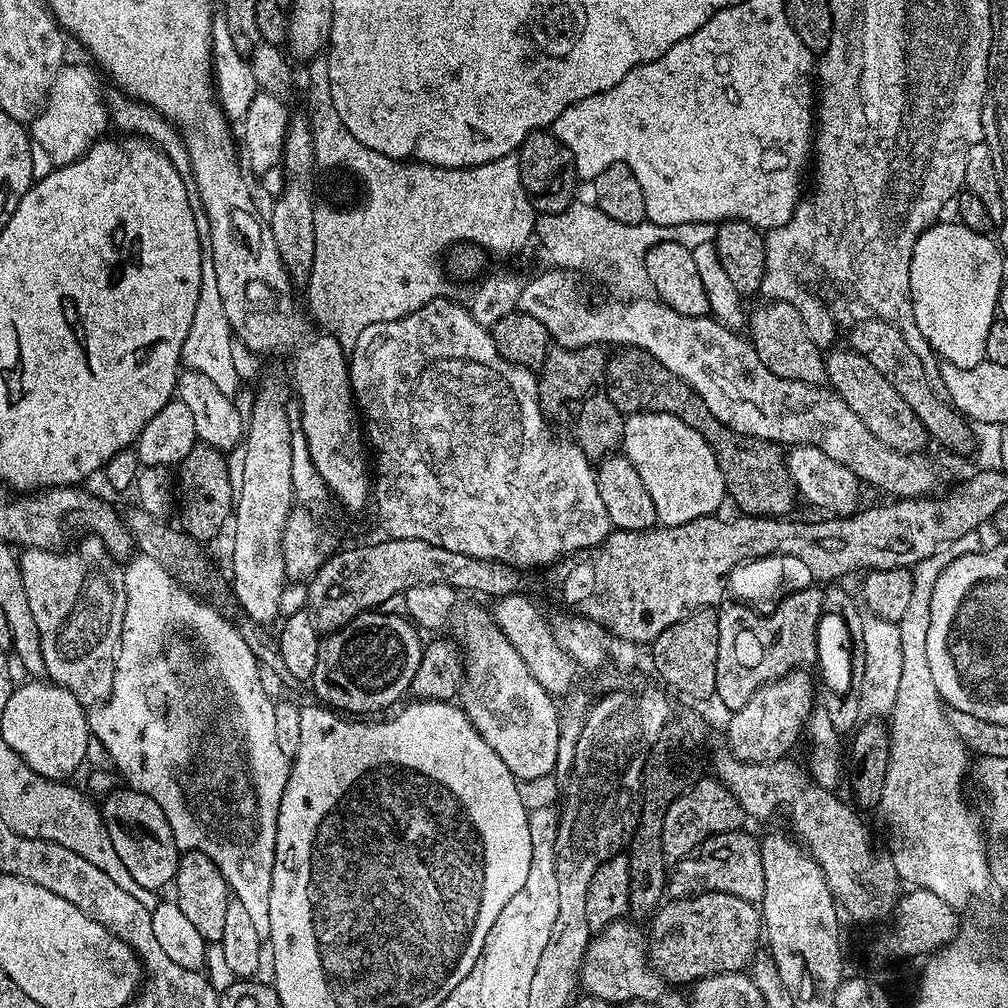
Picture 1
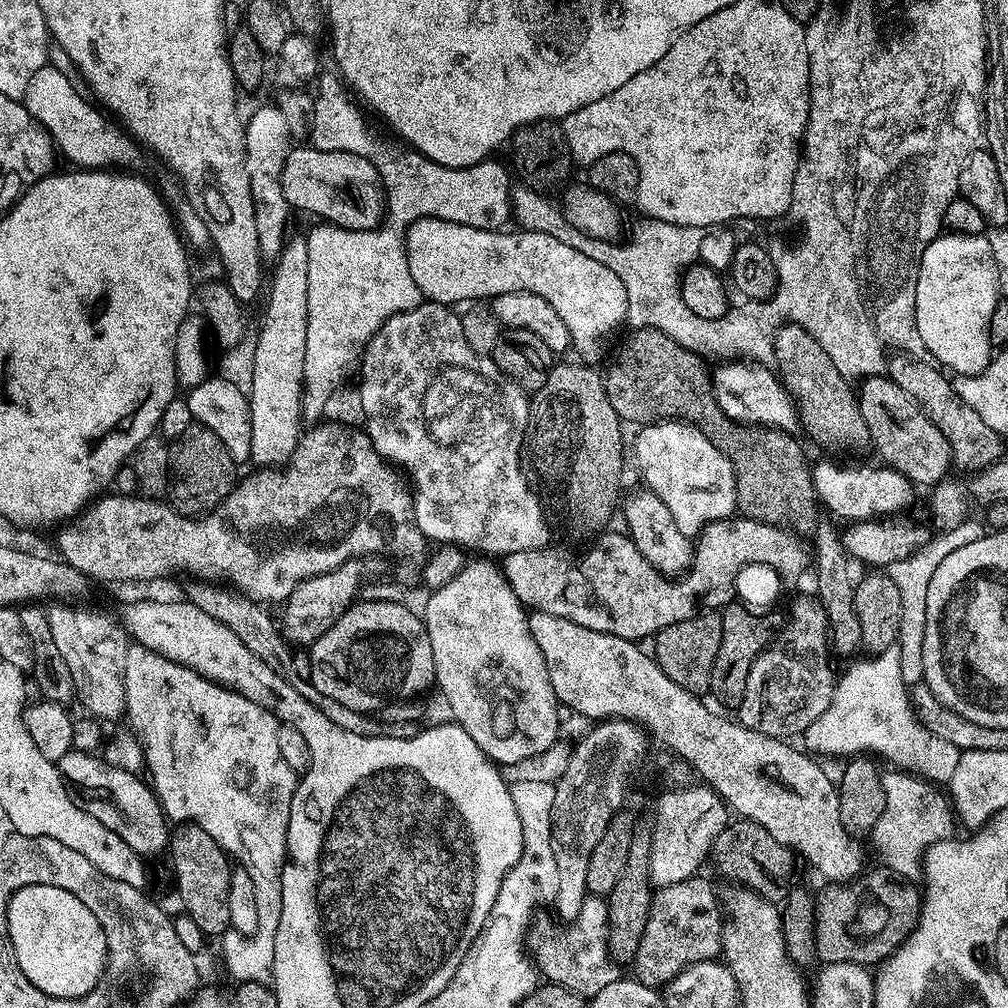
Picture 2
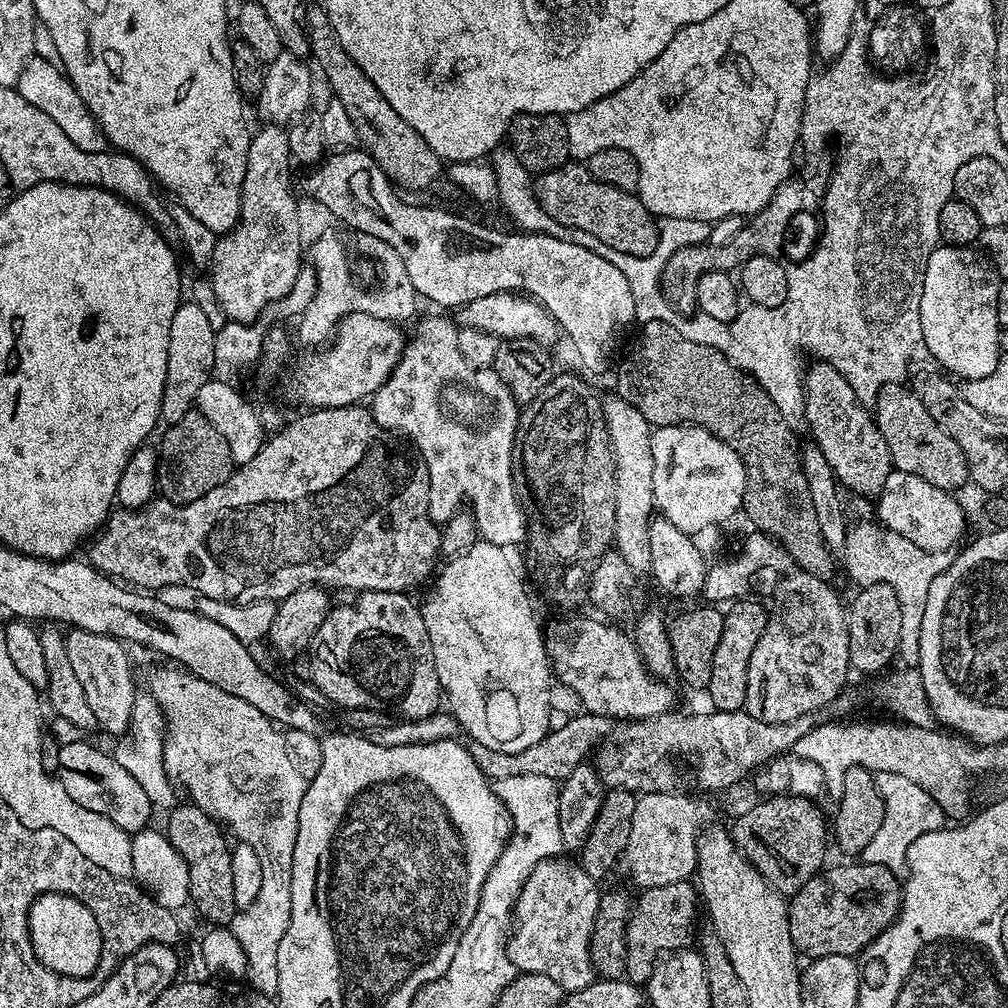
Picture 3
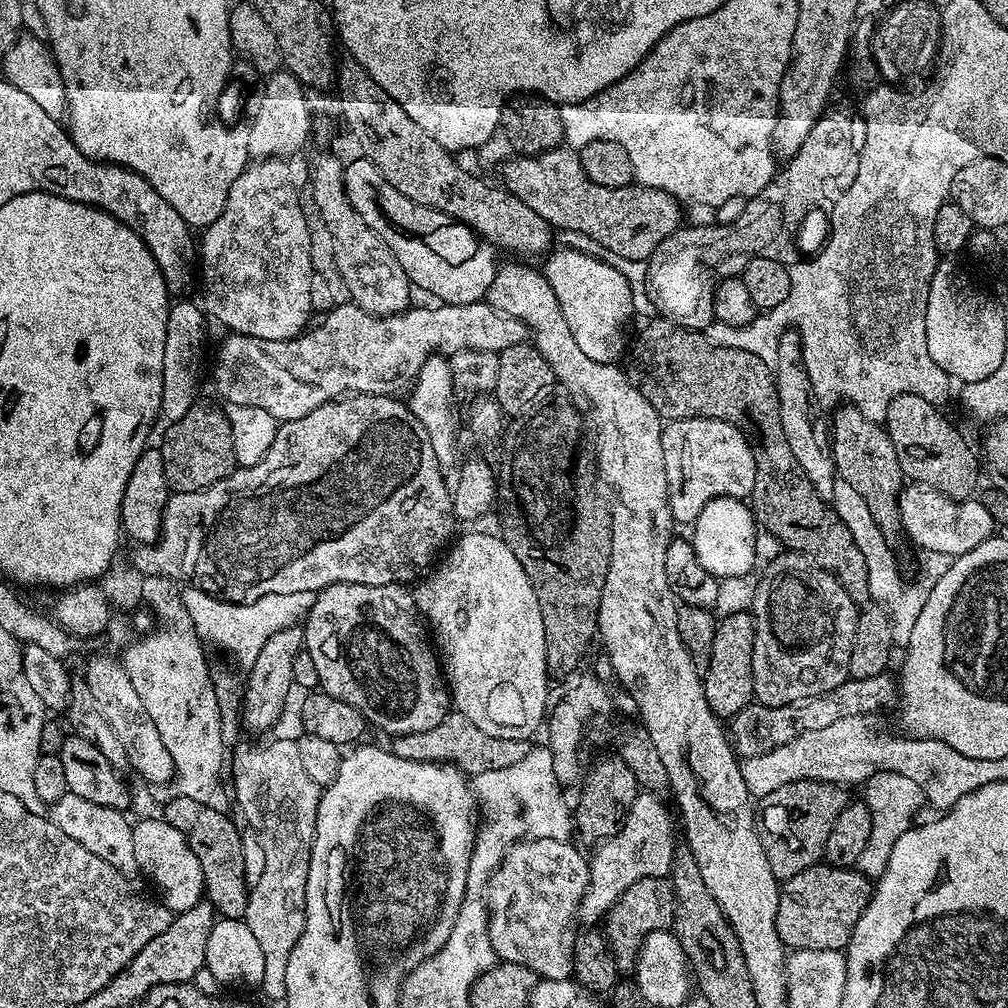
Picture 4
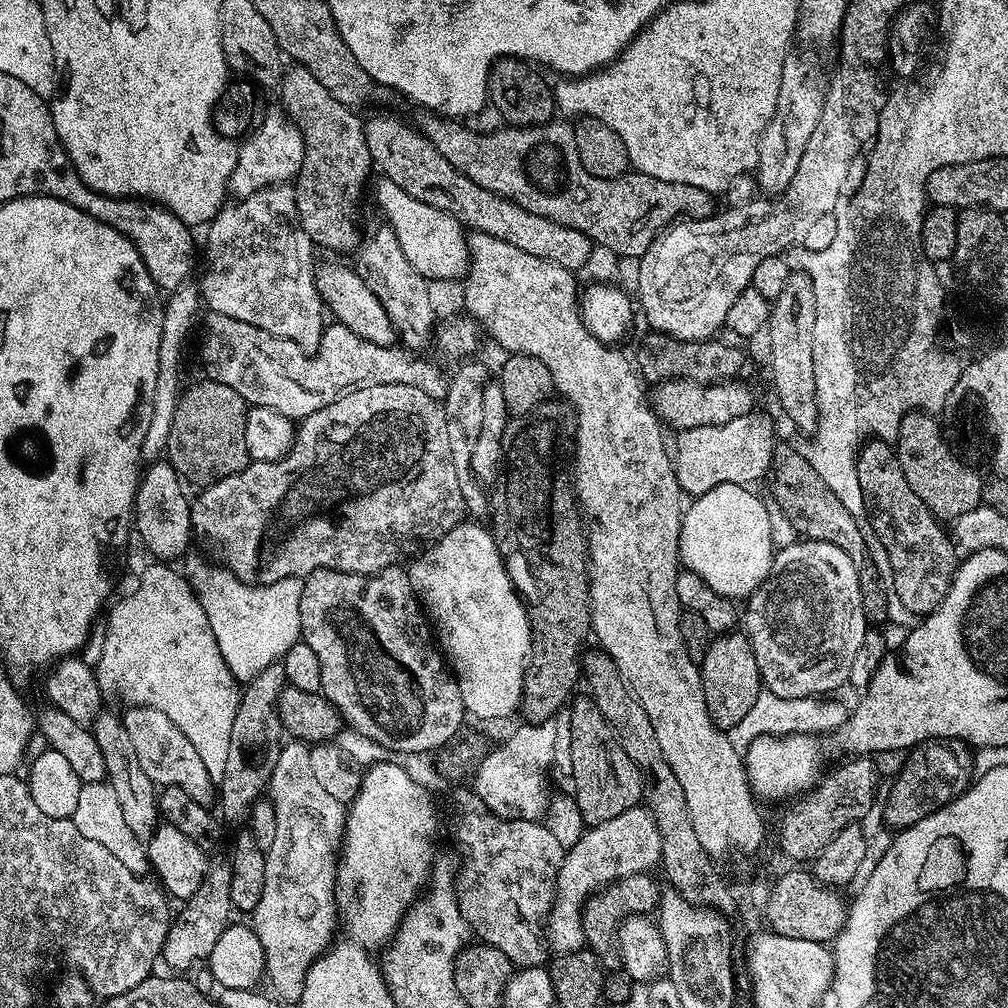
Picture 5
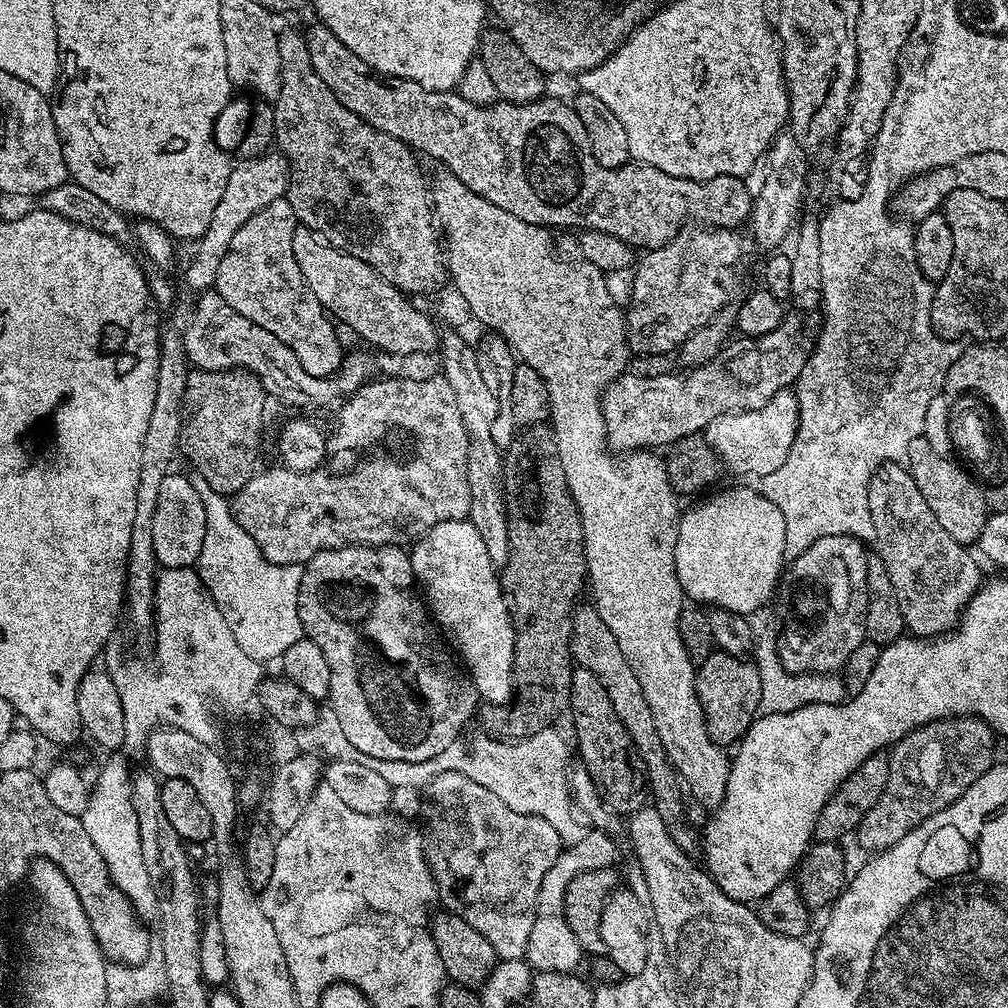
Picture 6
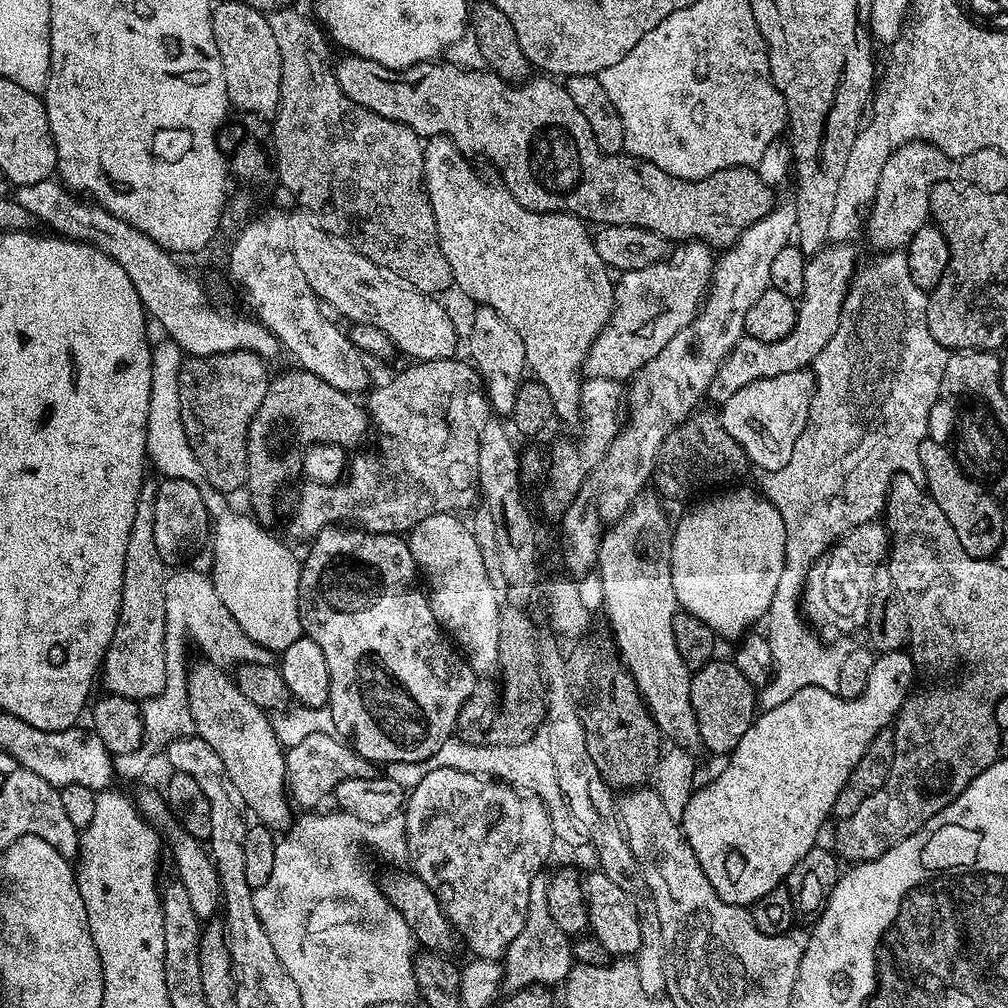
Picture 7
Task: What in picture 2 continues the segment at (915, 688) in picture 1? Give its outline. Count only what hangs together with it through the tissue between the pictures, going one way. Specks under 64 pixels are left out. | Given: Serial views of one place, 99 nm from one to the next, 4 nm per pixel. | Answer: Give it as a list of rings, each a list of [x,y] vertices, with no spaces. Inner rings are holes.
[[[979,519],[976,520],[966,520],[956,525],[945,536],[940,536],[937,540],[929,539],[922,544],[910,558],[887,565],[886,574],[894,578],[898,590],[902,590],[902,622],[898,626],[896,646],[899,653],[899,665],[902,666],[902,678],[908,686],[921,683],[924,678],[922,646],[926,646],[926,590],[930,590],[930,578],[934,578],[934,570],[938,570],[939,564],[948,555],[954,554],[958,546],[978,542],[978,538],[986,534],[985,525]]]

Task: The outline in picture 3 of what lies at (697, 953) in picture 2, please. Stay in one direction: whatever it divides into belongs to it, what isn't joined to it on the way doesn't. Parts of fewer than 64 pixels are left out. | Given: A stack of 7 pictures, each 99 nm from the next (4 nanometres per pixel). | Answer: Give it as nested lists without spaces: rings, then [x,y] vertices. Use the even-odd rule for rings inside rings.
[[[683,880],[682,882],[674,882],[668,889],[666,888],[646,888],[643,889],[644,896],[635,901],[632,906],[632,913],[628,919],[626,926],[626,970],[625,977],[630,984],[637,986],[647,985],[650,974],[655,970],[658,961],[665,955],[666,947],[664,943],[668,940],[668,948],[672,950],[684,950],[689,947],[688,944],[693,943],[696,928],[696,904],[698,908],[698,888],[695,883]]]

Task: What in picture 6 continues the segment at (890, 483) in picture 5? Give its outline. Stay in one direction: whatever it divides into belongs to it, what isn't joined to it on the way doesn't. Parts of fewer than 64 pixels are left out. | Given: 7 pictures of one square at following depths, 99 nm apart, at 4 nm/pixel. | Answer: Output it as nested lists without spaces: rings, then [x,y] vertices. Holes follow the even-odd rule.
[[[903,463],[883,464],[872,475],[868,487],[870,502],[870,519],[874,521],[875,555],[882,558],[882,566],[886,566],[886,574],[890,574],[890,582],[894,585],[894,594],[898,597],[898,606],[902,610],[905,629],[916,638],[935,638],[952,631],[960,623],[964,607],[972,601],[974,594],[982,586],[980,568],[976,565],[977,557],[971,556],[969,549],[963,544],[954,542],[946,529],[934,518],[934,510],[926,506],[926,498],[914,486],[914,478],[908,473]]]

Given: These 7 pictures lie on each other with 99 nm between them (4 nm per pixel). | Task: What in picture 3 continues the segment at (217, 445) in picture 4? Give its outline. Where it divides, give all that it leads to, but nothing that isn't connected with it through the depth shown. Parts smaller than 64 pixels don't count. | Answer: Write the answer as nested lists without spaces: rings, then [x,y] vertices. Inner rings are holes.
[[[193,410],[186,414],[177,424],[169,424],[164,428],[164,437],[160,440],[160,450],[158,456],[162,461],[162,488],[168,492],[167,499],[177,504],[189,504],[214,490],[214,486],[222,486],[232,476],[234,465],[230,446],[226,446],[226,438],[222,436],[219,430],[206,418],[199,410]]]

